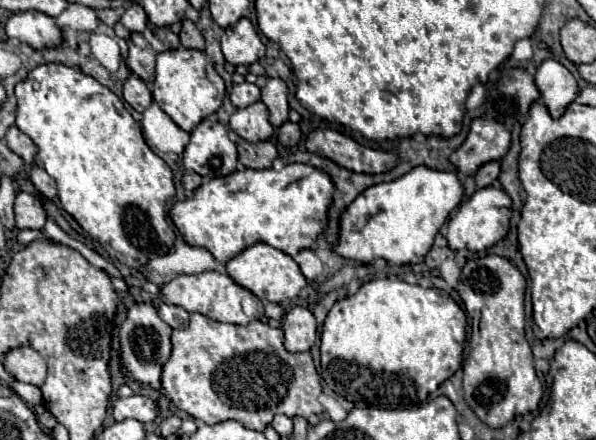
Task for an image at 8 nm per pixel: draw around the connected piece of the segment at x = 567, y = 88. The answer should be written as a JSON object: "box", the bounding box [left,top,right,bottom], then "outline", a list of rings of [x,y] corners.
{"box":[536,60,580,118],"outline":[[[544,60],[536,72],[536,84],[552,118],[560,118],[580,94],[576,78],[558,60]]]}

